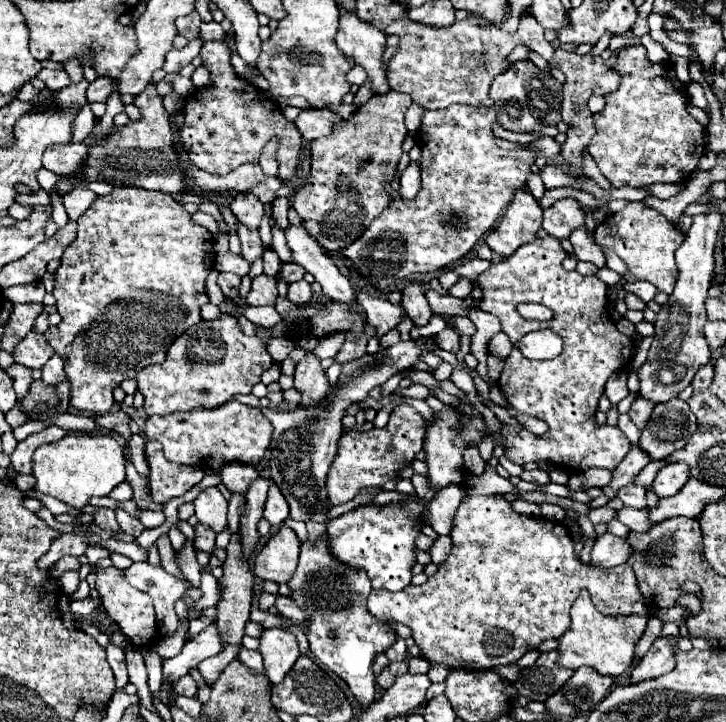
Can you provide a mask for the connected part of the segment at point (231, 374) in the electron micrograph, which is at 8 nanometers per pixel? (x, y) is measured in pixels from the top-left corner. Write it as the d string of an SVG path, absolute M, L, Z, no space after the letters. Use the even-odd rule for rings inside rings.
M223 312L219 318L191 326L167 350L163 364L143 368L135 380L143 394L143 410L153 414L173 414L191 408L215 408L237 394L251 394L251 388L261 380L261 374L273 364L267 352L267 342L257 336L245 336L233 314Z

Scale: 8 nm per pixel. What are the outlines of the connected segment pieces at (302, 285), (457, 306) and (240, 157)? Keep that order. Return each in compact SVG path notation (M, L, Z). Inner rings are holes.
M299 280L299 282L289 284L287 298L289 298L293 304L307 304L307 302L311 300L311 296L313 296L311 286L309 286L305 280Z
M429 290L427 294L429 306L433 308L435 314L451 314L451 316L467 316L469 314L469 304L467 300L459 300L455 296L441 296L435 290Z
M205 42L201 48L203 66L211 74L211 88L195 90L185 98L181 142L189 160L211 174L227 174L245 162L257 162L261 148L277 136L281 140L277 150L279 180L287 180L297 172L297 158L301 136L295 124L289 124L273 100L259 100L257 90L247 80L239 78L229 62L229 48L225 42Z

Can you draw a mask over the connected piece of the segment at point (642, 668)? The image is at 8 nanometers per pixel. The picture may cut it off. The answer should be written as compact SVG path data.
M661 636L657 638L641 662L631 672L631 682L649 680L663 676L675 668L675 652L681 636Z

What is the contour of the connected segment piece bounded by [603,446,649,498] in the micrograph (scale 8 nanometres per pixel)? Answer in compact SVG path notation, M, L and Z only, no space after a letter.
M631 448L629 454L623 458L623 462L613 470L613 480L603 488L603 494L607 498L615 498L617 492L627 486L629 482L633 482L633 478L649 464L647 456L643 456L643 452L639 452L639 448Z

